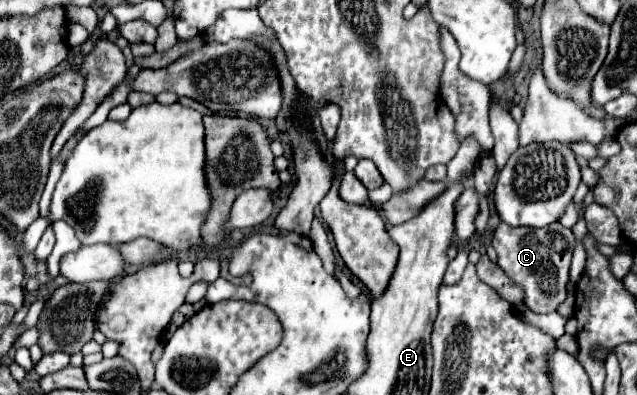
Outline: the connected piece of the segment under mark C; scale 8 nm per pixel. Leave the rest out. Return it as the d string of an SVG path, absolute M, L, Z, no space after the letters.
M501 222L491 240L497 252L497 266L525 290L525 306L535 314L551 314L565 300L565 286L569 280L571 256L575 250L575 236L569 228L553 222L543 228L509 226Z

